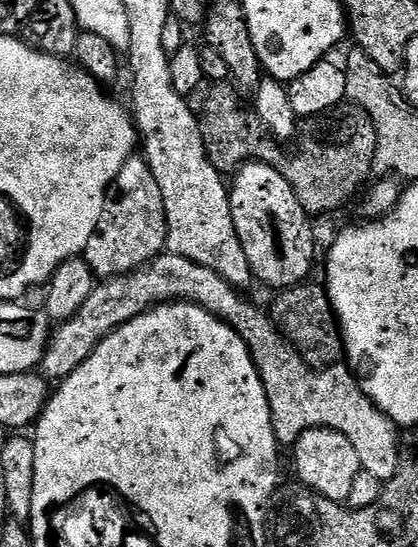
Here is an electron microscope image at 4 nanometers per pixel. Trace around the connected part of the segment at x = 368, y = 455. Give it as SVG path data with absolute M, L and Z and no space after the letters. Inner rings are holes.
M170 253L158 255L137 271L102 280L73 318L60 322L52 330L47 340L47 352L43 354L42 374L51 381L69 378L73 369L80 367L94 353L95 346L104 337L158 304L168 301L197 303L230 323L250 349L265 385L275 439L280 445L295 444L306 431L314 427L328 427L345 433L345 437L353 441L353 449L357 449L362 470L373 473L373 477L381 481L393 478L401 466L400 428L363 392L354 371L346 365L322 370L310 367L283 338L270 314L264 308L262 311L259 307L250 307L239 295L242 294L217 273L213 273L213 269L205 269L205 265L189 261L189 257Z

